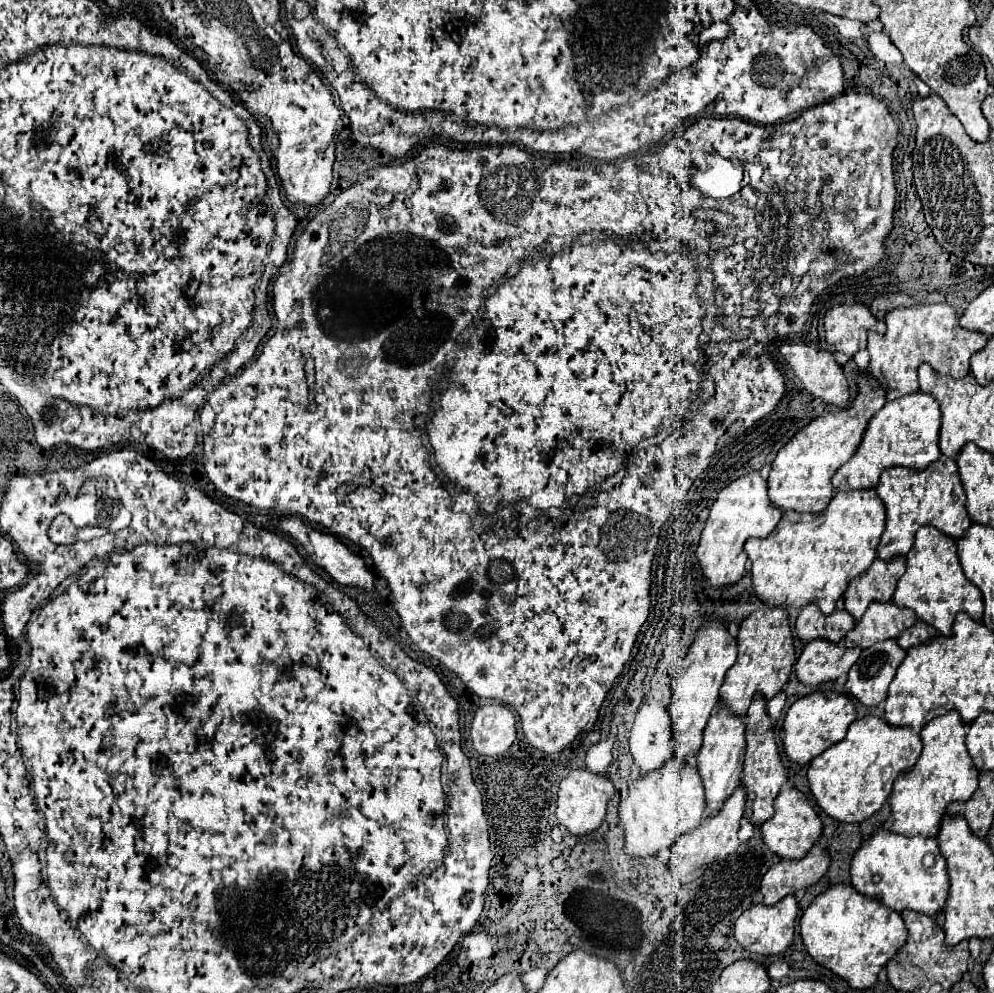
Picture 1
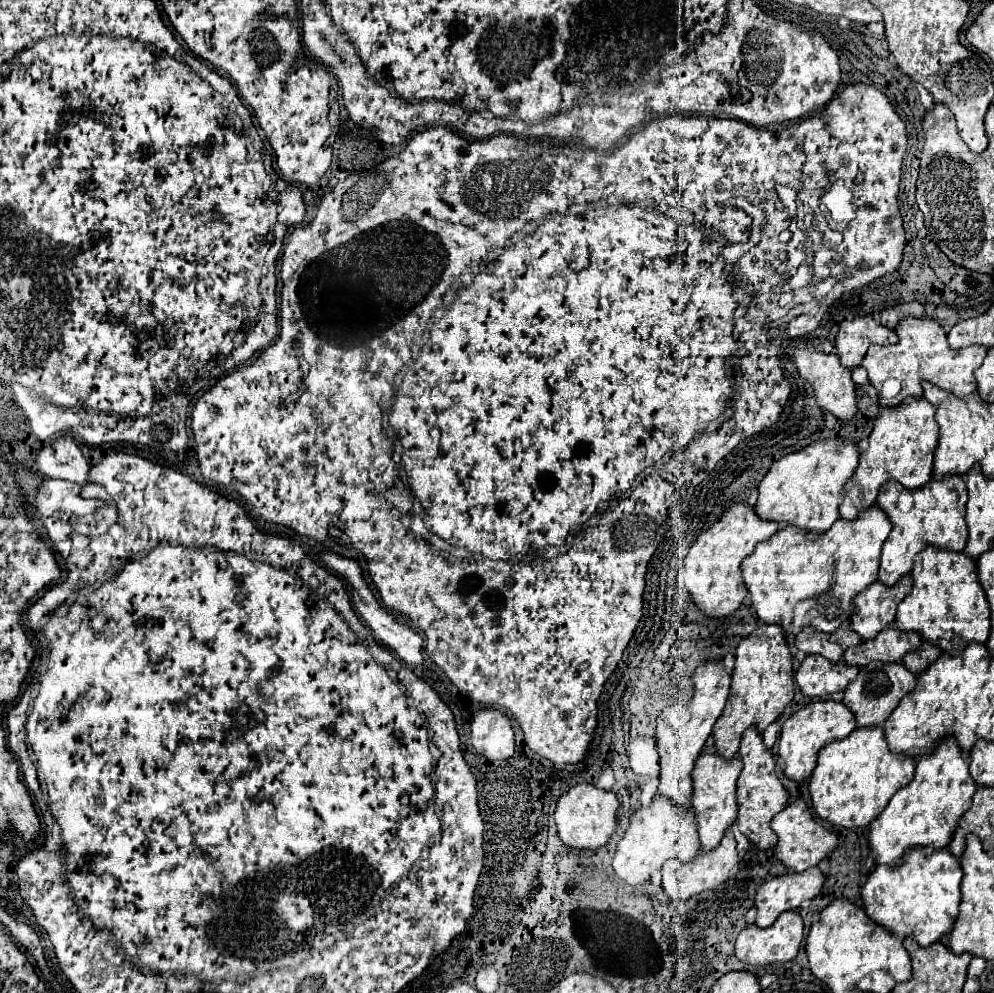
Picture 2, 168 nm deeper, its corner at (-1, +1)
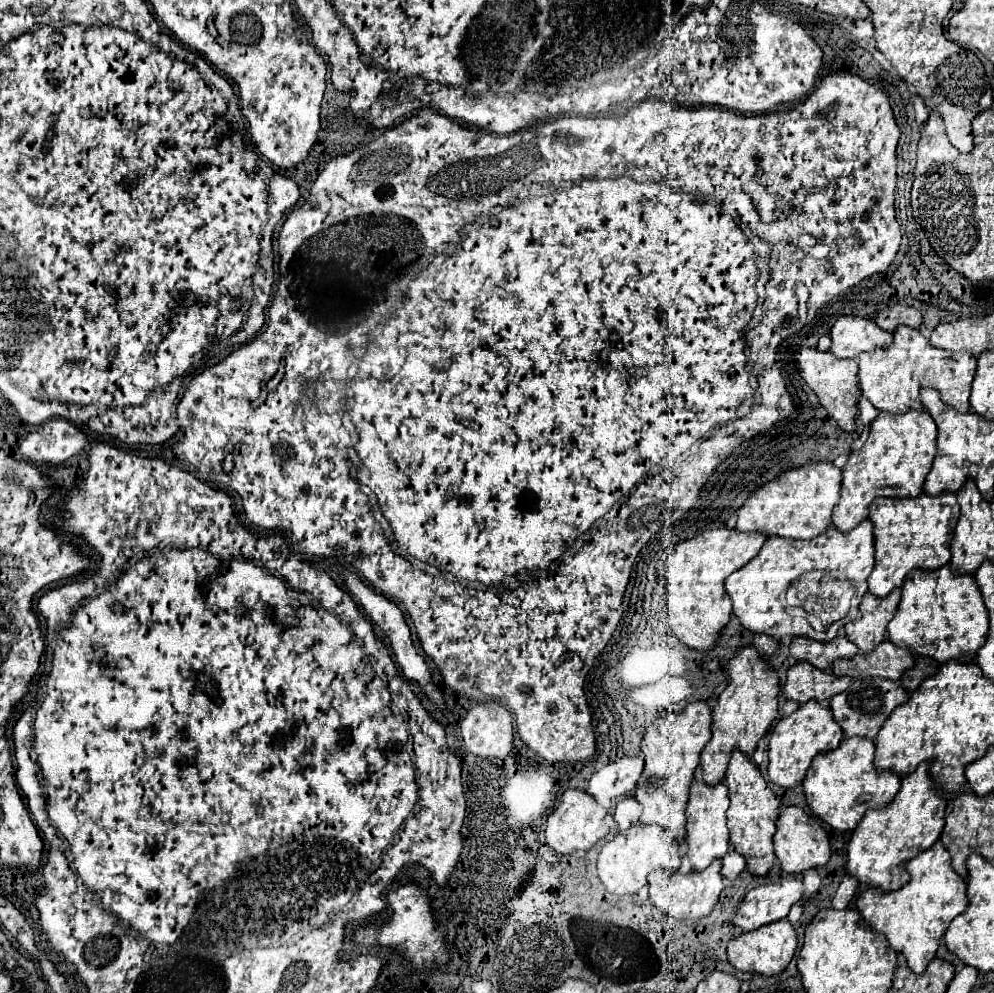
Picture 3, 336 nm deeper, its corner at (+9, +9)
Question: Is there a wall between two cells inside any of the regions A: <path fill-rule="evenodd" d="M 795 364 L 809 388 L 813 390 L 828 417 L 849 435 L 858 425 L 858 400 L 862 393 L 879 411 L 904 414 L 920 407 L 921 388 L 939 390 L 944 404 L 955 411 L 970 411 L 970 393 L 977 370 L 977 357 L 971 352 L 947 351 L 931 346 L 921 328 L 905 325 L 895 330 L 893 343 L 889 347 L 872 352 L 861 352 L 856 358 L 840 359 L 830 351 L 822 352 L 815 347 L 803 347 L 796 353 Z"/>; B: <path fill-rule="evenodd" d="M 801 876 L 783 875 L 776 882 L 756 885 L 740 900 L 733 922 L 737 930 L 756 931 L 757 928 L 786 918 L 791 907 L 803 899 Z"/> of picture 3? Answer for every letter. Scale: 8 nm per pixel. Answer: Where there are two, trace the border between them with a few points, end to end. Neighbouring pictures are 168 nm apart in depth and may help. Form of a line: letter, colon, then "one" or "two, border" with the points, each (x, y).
A: two, border (855, 358), (858, 378), (857, 386), (860, 392)
B: one

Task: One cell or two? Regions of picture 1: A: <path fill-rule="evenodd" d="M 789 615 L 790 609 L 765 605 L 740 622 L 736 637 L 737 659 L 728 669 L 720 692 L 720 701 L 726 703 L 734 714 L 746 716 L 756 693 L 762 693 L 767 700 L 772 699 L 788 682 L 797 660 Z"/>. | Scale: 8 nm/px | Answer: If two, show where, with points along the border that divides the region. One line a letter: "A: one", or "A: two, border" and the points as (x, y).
A: one

